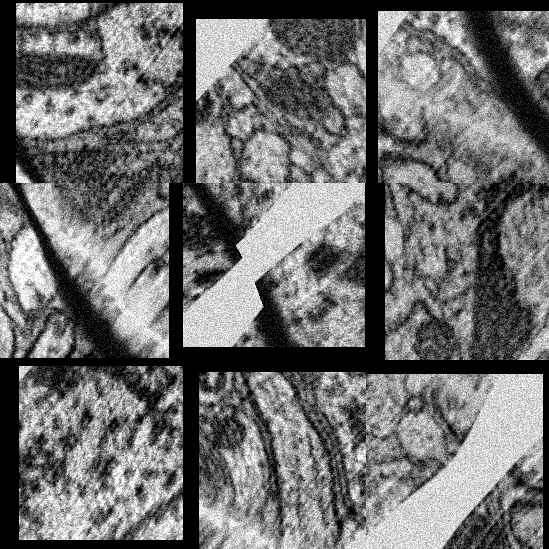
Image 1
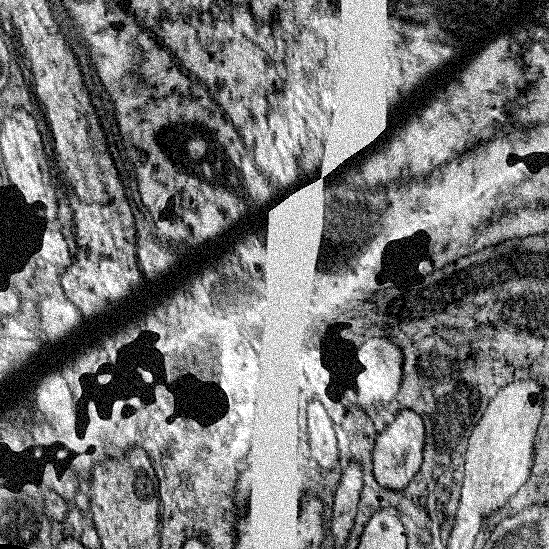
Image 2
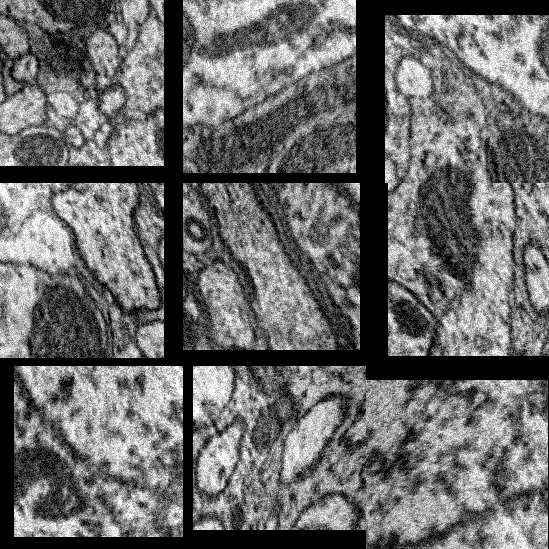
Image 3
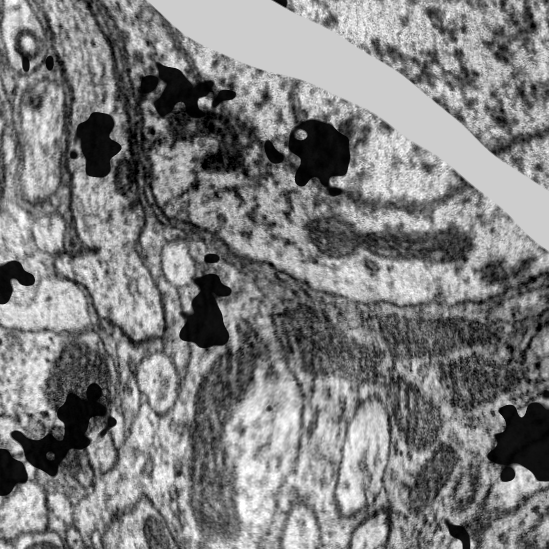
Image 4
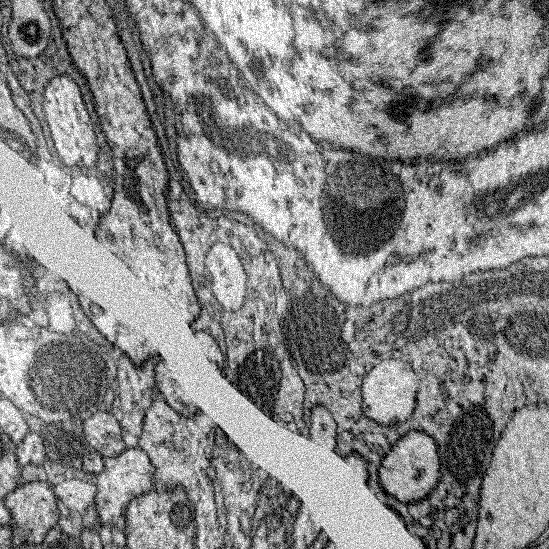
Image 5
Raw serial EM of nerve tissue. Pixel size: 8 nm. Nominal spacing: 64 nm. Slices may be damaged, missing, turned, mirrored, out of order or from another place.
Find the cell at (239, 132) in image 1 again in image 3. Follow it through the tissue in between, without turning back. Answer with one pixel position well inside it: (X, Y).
(26, 68)

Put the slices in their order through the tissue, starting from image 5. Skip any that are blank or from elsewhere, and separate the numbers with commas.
5, 2, 3, 4, 1

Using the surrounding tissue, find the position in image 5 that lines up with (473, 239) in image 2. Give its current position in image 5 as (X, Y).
(470, 260)

